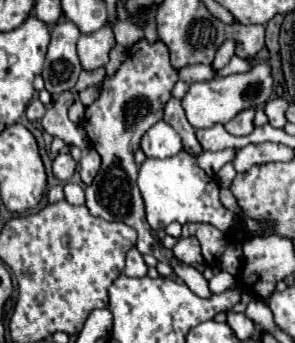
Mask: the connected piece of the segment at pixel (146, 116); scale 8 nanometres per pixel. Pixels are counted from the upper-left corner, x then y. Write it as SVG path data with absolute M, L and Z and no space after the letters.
M141 38L137 44L133 44L127 50L127 60L119 66L119 70L113 76L105 76L105 80L99 86L97 100L85 108L85 118L81 120L81 126L91 142L91 146L101 156L101 170L95 176L95 180L85 188L87 196L87 208L93 216L99 216L103 220L119 220L129 224L137 230L137 250L141 254L151 254L159 262L165 262L173 268L173 272L201 298L213 296L209 290L209 284L197 268L179 262L171 250L163 248L155 232L149 228L145 220L145 208L143 200L137 188L137 164L133 160L133 154L139 150L141 136L157 124L157 120L163 118L163 102L169 100L171 88L177 82L177 70L169 64L169 50L161 40L155 44L149 44L147 38Z

